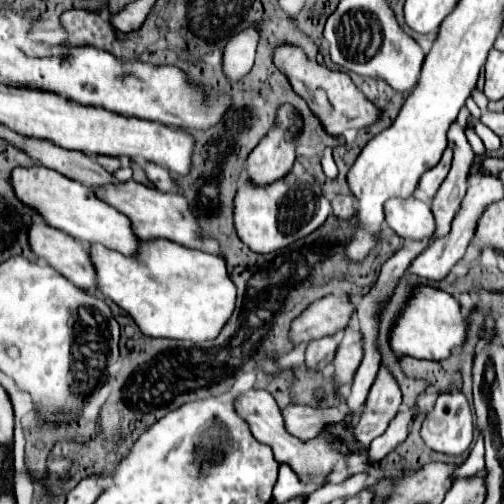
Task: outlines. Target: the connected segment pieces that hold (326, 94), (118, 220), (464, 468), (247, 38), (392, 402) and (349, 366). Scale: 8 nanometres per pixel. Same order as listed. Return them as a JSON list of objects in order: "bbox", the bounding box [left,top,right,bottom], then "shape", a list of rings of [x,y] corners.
[{"bbox":[275,46,381,136],"shape":[[[283,46],[275,50],[275,66],[287,74],[293,90],[307,102],[311,112],[321,120],[323,128],[331,136],[341,136],[345,130],[361,130],[375,124],[381,116],[381,110],[369,102],[351,82],[345,72],[333,72],[327,66],[307,60],[307,56],[297,46]]]},{"bbox":[13,164,141,256],"shape":[[[37,164],[31,168],[15,168],[13,184],[15,192],[19,192],[19,198],[27,202],[27,206],[35,204],[39,212],[43,212],[43,218],[49,226],[71,234],[75,240],[81,240],[83,244],[103,244],[105,248],[117,250],[123,256],[135,256],[139,252],[141,242],[139,236],[133,232],[131,220],[119,210],[111,208],[101,198],[97,198],[97,194],[91,188],[75,180],[67,180],[67,176]]]},{"bbox":[453,434,485,477],"shape":[[[483,434],[479,436],[465,461],[453,473],[453,477],[466,477],[476,474],[485,468],[485,446]]]},{"bbox":[223,28,259,80],"shape":[[[247,28],[247,32],[239,32],[239,36],[233,36],[227,42],[227,48],[223,52],[223,68],[231,80],[237,80],[251,70],[257,40],[259,32],[255,28]]]},{"bbox":[355,366,401,446],"shape":[[[387,366],[379,368],[379,374],[371,386],[369,398],[365,402],[365,412],[355,426],[355,438],[359,444],[369,446],[373,438],[381,436],[389,420],[399,412],[401,388]]]},{"bbox":[335,328,363,384],"shape":[[[347,328],[345,336],[339,344],[339,352],[335,358],[335,382],[349,384],[355,376],[355,370],[359,368],[363,358],[363,334],[361,330]]]}]

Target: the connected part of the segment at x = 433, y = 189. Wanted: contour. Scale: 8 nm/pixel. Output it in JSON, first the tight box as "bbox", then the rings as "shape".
{"bbox":[415,148,451,200],"shape":[[[447,148],[447,152],[443,152],[443,160],[441,160],[435,168],[431,168],[431,172],[425,172],[425,174],[421,176],[419,188],[417,188],[417,194],[415,194],[415,196],[417,196],[417,198],[427,198],[427,200],[431,200],[431,198],[437,194],[439,186],[443,184],[443,180],[447,178],[449,166],[451,166],[451,150]]]}

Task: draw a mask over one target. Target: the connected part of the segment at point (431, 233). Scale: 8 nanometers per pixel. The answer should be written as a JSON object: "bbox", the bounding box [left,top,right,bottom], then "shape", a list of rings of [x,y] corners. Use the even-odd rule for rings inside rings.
{"bbox":[387,196,435,240],"shape":[[[411,196],[411,200],[387,202],[387,226],[405,240],[435,240],[435,218],[431,206]]]}

